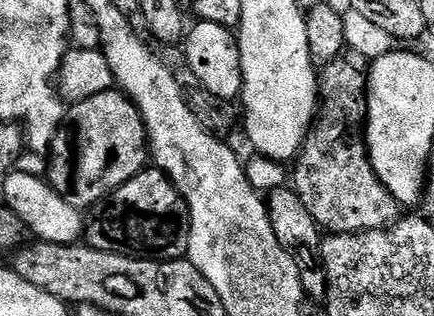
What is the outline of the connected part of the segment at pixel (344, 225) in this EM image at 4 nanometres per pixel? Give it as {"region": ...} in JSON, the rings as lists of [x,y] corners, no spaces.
{"region":[[[335,60],[319,71],[320,100],[316,119],[308,138],[300,150],[294,170],[294,189],[306,204],[306,212],[314,216],[316,225],[328,234],[362,234],[366,230],[383,230],[391,227],[401,217],[402,207],[387,188],[378,180],[368,155],[366,123],[368,121],[368,80],[365,71],[352,62]]]}

